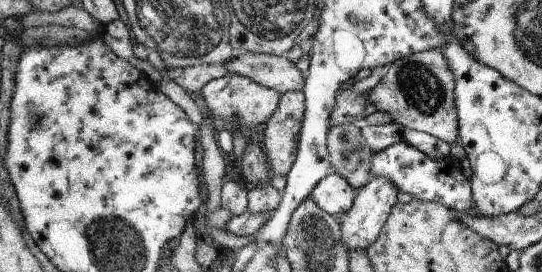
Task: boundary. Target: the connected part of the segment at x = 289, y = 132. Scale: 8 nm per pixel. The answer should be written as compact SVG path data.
M286 91L279 98L275 114L266 123L262 147L277 182L282 181L296 160L304 111L303 91Z

